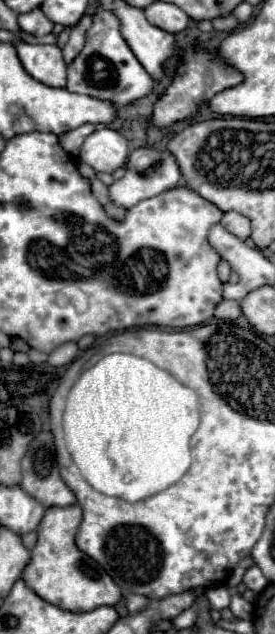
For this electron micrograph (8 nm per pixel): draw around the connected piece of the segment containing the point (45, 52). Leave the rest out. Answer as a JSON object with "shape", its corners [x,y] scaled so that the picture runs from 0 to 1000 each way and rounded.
{"shape":[[[62,68],[62,87],[84,109],[135,128],[178,137],[244,134],[244,103],[229,96],[222,77],[207,71],[105,71]]]}

